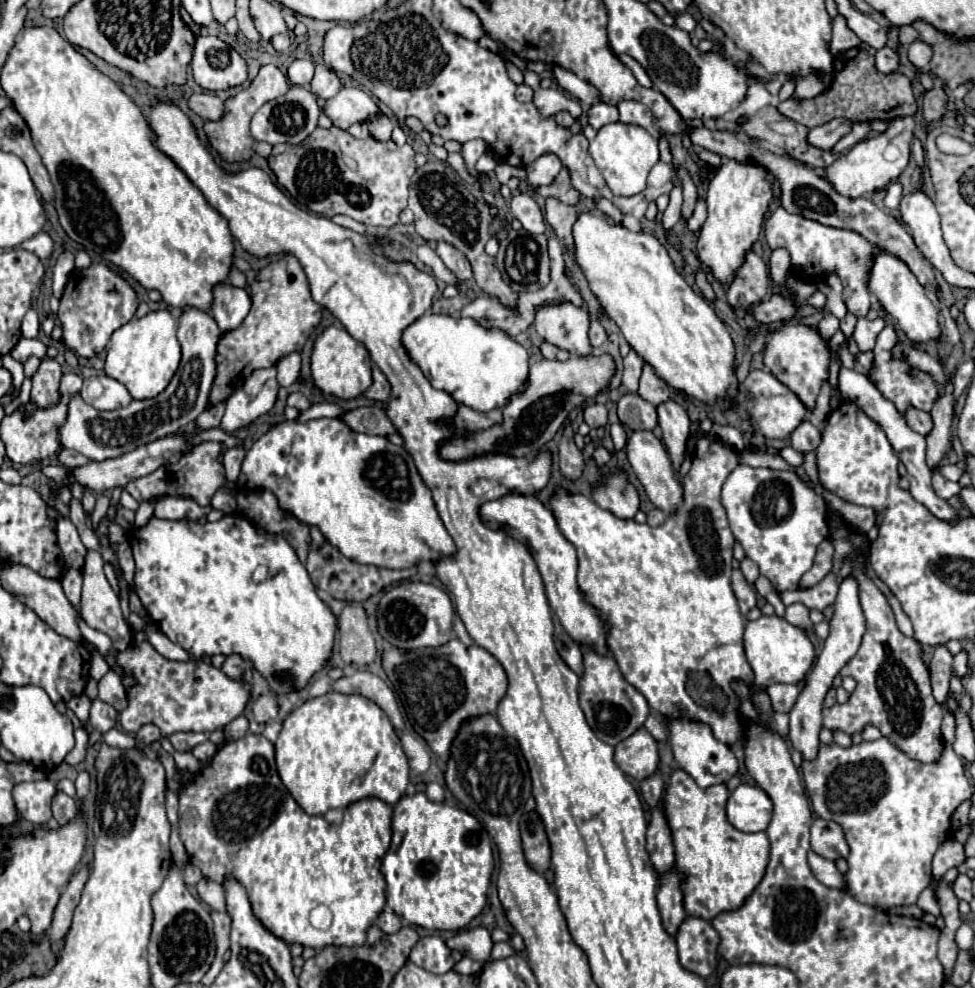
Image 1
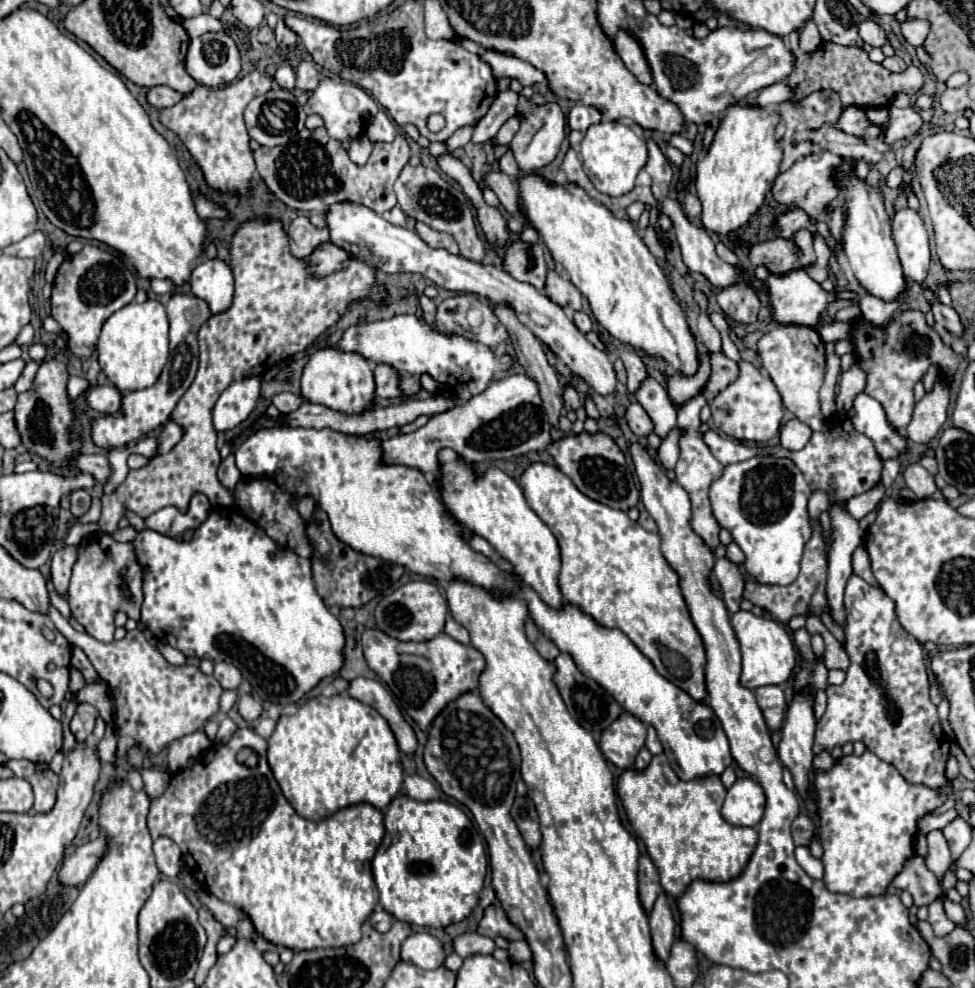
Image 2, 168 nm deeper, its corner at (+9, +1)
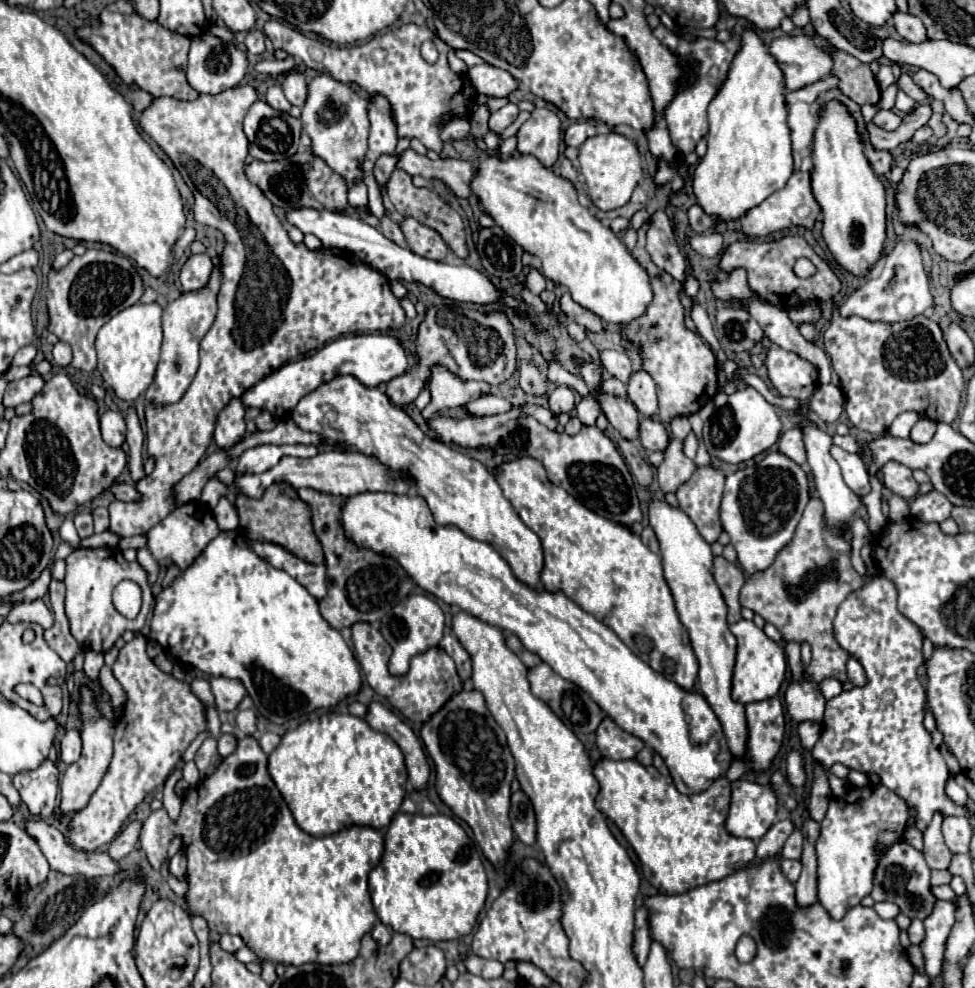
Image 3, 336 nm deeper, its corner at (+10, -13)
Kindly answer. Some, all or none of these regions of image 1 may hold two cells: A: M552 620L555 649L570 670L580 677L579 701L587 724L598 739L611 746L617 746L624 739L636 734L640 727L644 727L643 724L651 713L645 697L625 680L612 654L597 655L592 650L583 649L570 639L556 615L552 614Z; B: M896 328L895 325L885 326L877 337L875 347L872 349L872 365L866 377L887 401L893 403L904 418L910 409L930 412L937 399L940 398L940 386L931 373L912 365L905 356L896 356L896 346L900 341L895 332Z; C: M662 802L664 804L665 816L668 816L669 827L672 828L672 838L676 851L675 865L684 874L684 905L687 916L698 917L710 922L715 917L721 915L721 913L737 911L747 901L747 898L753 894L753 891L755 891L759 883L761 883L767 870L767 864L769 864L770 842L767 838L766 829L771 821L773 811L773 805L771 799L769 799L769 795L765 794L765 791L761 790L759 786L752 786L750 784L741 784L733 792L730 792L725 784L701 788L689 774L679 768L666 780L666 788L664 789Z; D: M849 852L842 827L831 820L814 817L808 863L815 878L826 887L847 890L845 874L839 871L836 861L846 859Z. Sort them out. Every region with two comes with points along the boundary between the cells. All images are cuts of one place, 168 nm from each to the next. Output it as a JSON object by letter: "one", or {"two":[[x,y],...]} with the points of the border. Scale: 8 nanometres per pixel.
{"A":{"two":[[584,649],[583,664],[582,678]]},"B":"one","C":{"two":[[730,792],[725,803],[726,818],[739,830],[745,832],[765,832]]},"D":{"two":[[810,850],[812,849],[823,858],[835,862]]}}

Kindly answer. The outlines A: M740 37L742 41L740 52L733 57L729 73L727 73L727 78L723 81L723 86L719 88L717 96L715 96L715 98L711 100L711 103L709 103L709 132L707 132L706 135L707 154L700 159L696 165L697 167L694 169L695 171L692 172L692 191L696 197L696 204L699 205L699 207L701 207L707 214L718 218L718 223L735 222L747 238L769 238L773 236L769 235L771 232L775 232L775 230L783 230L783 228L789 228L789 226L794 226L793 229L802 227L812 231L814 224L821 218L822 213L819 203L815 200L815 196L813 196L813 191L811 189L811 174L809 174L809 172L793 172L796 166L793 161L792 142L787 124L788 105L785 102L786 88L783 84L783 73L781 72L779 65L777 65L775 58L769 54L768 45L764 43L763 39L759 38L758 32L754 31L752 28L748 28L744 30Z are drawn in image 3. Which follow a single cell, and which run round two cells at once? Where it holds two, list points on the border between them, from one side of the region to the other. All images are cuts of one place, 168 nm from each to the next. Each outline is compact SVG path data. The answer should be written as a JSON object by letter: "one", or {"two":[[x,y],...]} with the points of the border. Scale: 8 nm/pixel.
{"A":{"two":[[792,171],[781,187],[734,221]]}}

